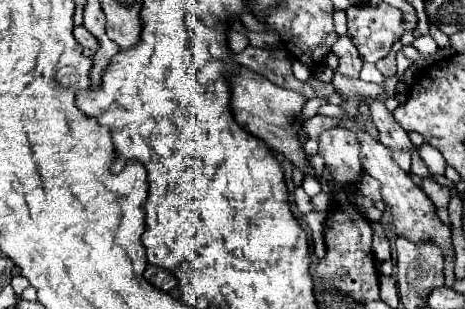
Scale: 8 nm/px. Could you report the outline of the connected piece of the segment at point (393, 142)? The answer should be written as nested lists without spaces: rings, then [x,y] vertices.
[[[375,97],[369,103],[369,111],[371,111],[375,127],[379,129],[379,141],[383,145],[387,145],[393,151],[397,151],[397,149],[409,151],[411,149],[411,141],[407,137],[407,131],[393,119],[393,115],[389,113],[389,109],[385,107],[385,103],[379,97]]]

